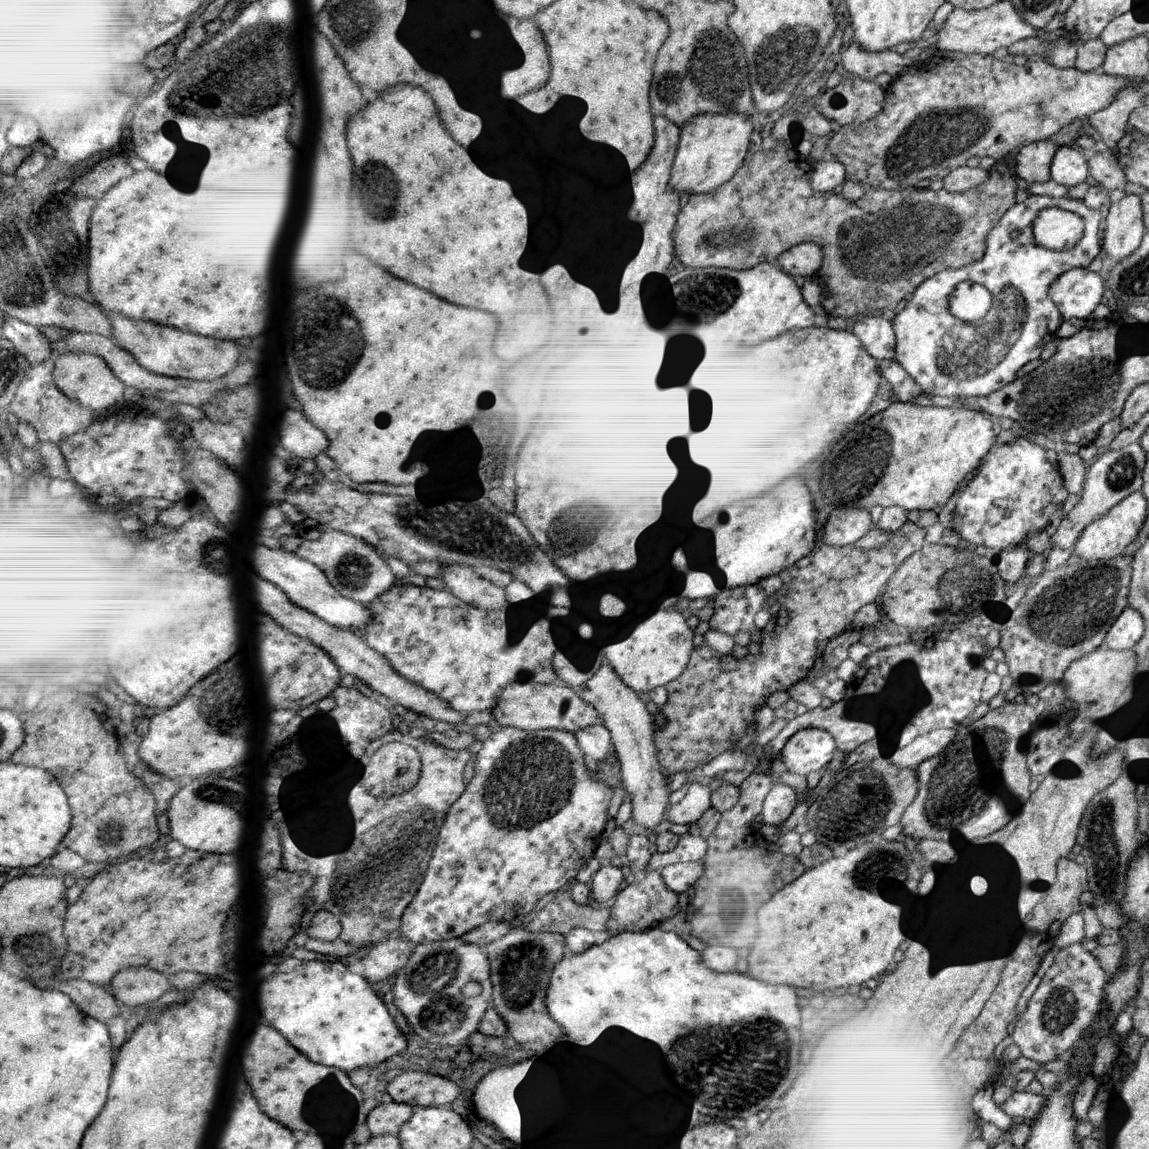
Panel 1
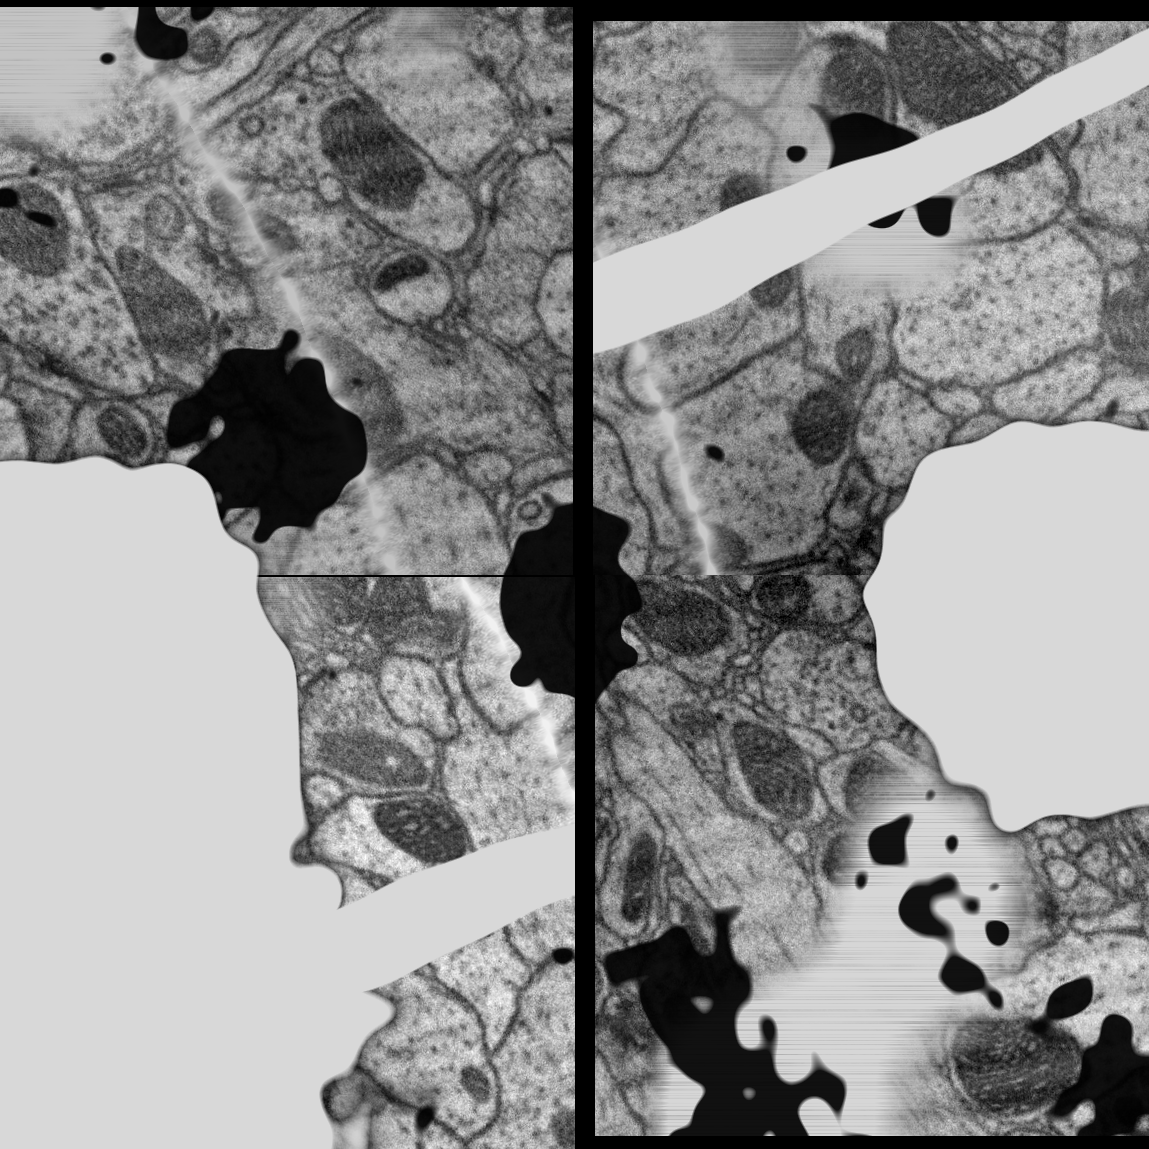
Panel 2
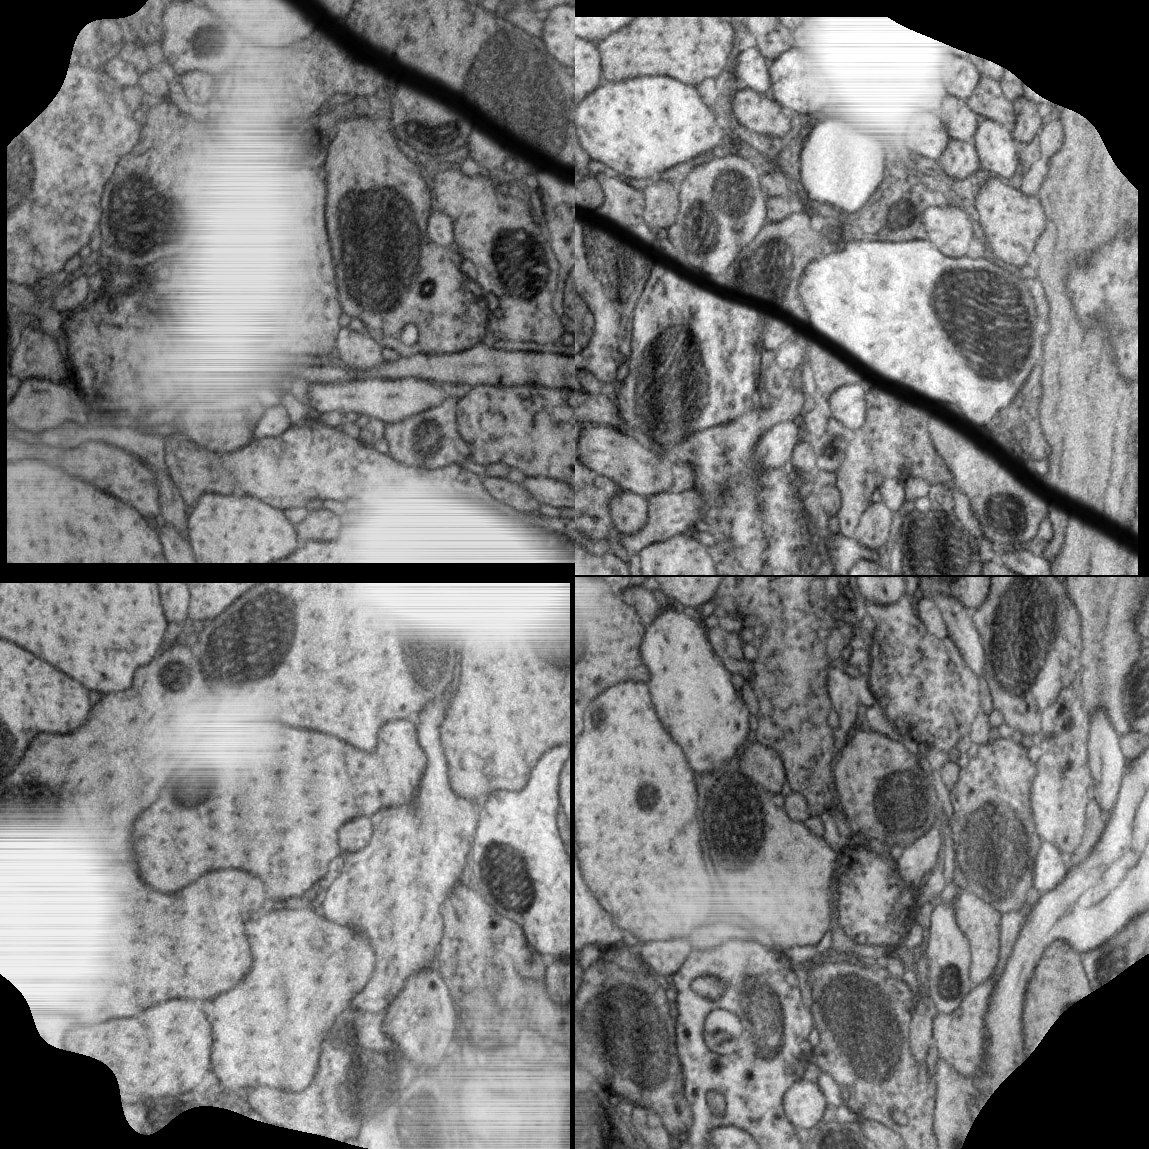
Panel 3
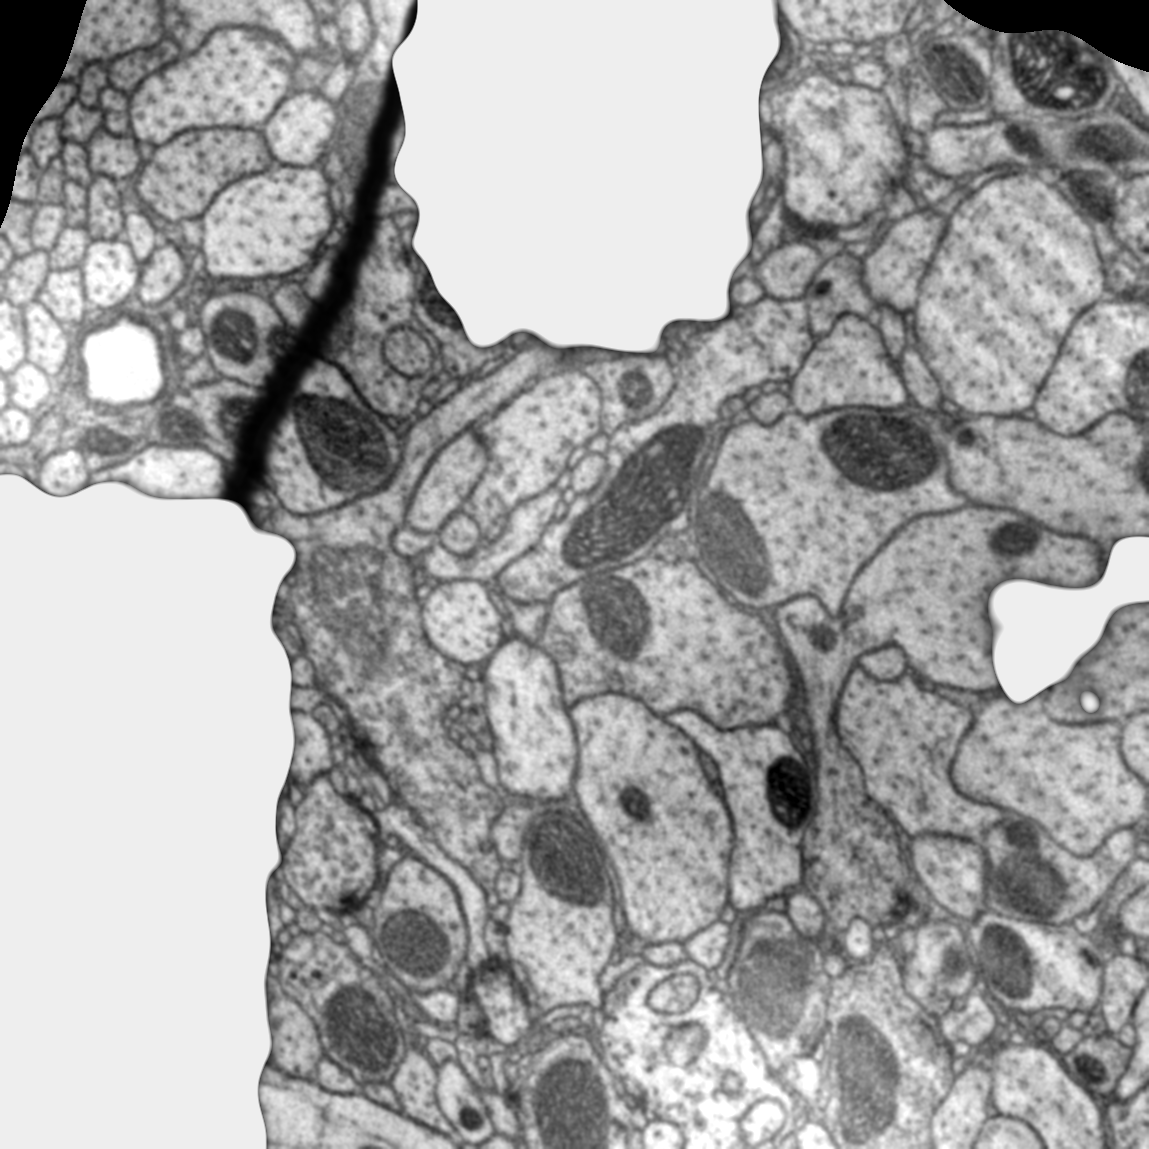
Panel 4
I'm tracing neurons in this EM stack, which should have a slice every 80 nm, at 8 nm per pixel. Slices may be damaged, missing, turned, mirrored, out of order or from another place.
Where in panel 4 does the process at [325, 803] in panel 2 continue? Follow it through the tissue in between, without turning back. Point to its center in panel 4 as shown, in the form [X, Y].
[802, 910]

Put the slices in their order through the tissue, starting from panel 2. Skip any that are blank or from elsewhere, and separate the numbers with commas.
2, 1, 3, 4

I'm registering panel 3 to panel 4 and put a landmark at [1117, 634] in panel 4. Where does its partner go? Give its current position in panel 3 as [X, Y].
[145, 928]

